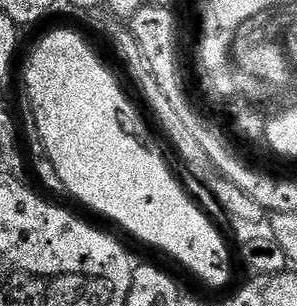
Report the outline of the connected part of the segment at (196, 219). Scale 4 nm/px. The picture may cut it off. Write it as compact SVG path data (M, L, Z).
M52 32L49 36L44 36L36 44L36 49L32 52L32 57L28 60L28 69L24 72L24 84L28 87L28 100L30 111L34 114L38 134L42 138L42 146L46 146L46 154L58 174L63 191L69 192L76 200L81 200L88 208L93 208L96 212L101 212L108 220L113 220L116 224L121 224L132 236L137 236L144 244L149 244L152 248L161 248L168 256L173 256L184 268L189 268L202 283L208 288L224 288L232 280L232 256L228 253L228 244L220 237L220 232L208 221L208 216L184 193L182 185L176 181L174 173L168 169L168 164L152 148L147 148L136 136L131 136L124 129L123 116L128 116L132 112L132 104L128 101L126 93L120 89L118 81L112 77L112 72L96 57L96 52L79 36L76 32Z

